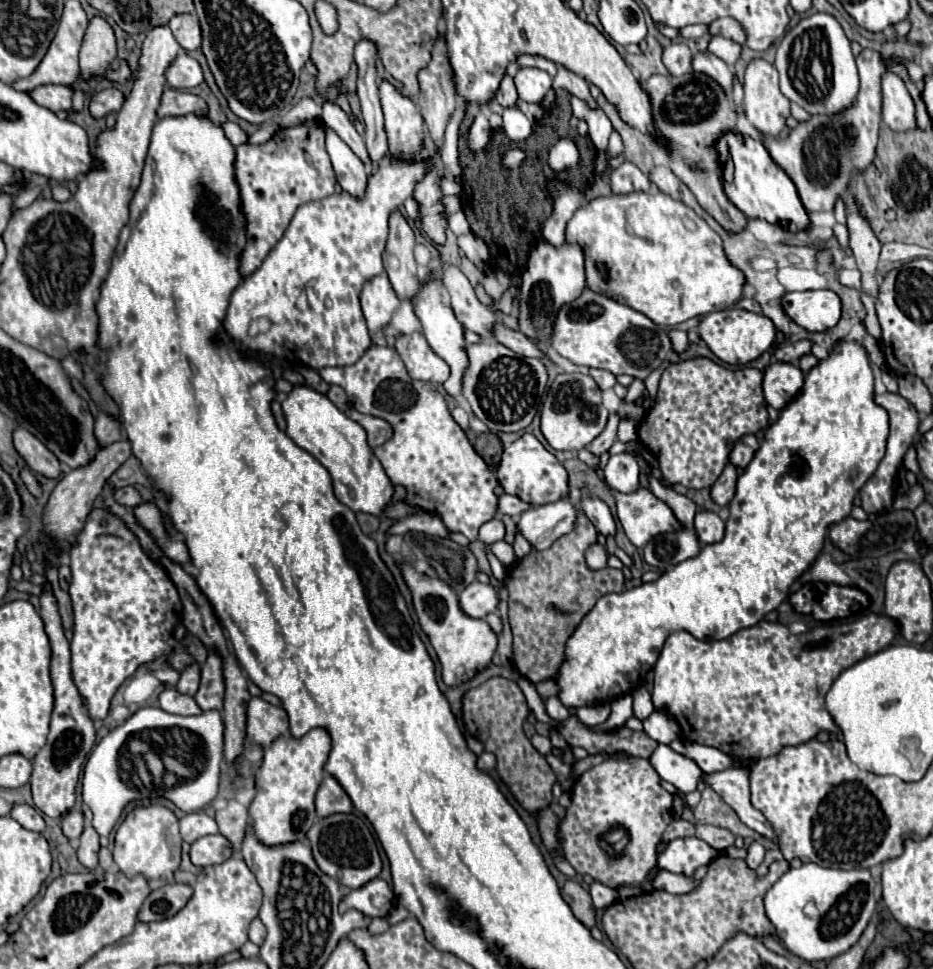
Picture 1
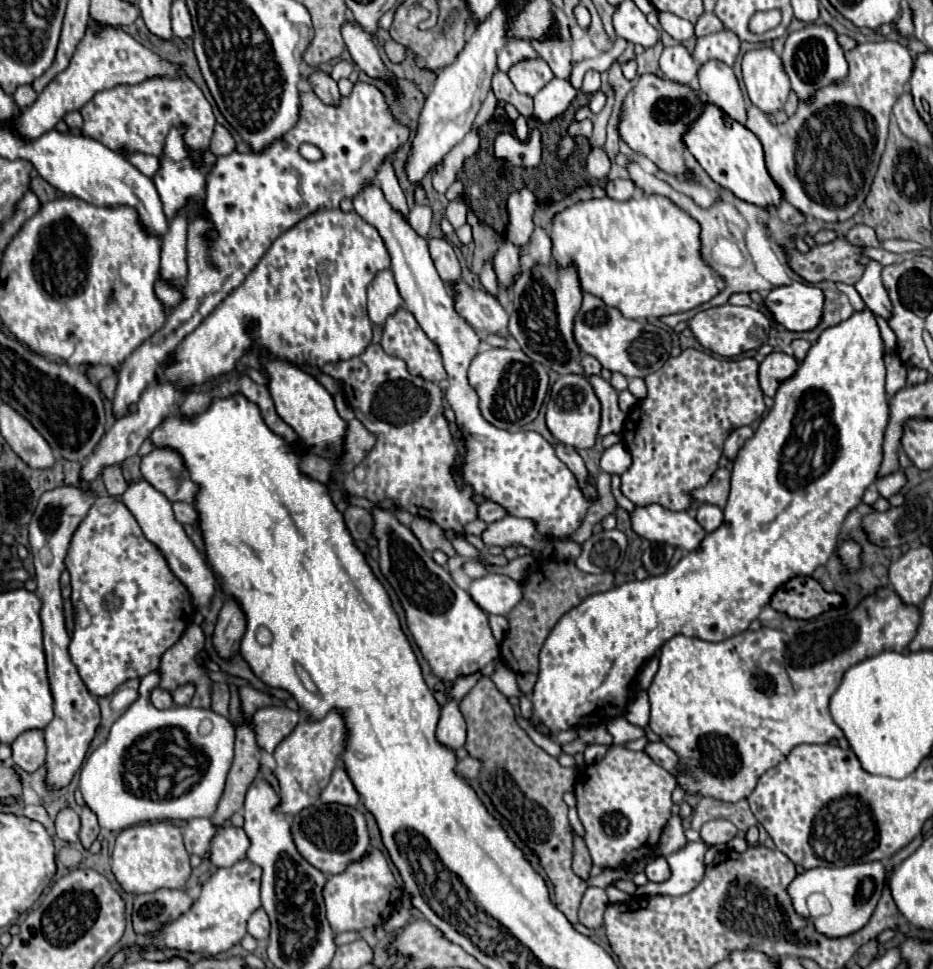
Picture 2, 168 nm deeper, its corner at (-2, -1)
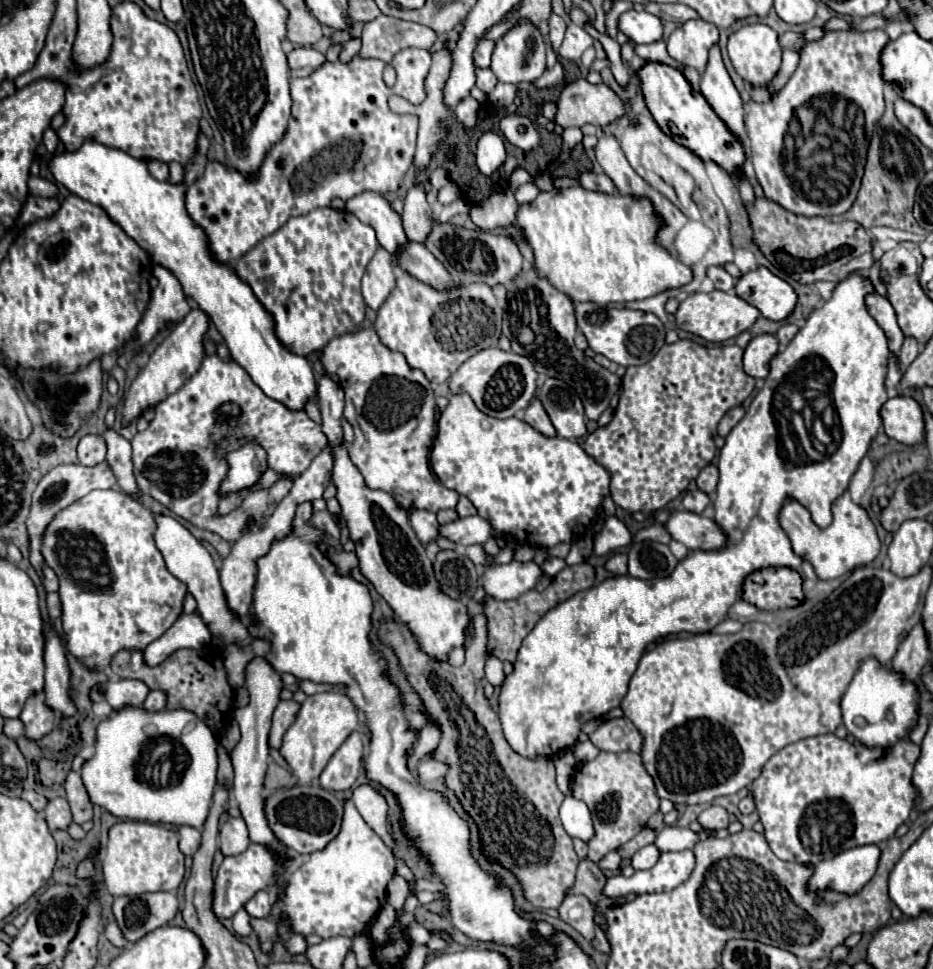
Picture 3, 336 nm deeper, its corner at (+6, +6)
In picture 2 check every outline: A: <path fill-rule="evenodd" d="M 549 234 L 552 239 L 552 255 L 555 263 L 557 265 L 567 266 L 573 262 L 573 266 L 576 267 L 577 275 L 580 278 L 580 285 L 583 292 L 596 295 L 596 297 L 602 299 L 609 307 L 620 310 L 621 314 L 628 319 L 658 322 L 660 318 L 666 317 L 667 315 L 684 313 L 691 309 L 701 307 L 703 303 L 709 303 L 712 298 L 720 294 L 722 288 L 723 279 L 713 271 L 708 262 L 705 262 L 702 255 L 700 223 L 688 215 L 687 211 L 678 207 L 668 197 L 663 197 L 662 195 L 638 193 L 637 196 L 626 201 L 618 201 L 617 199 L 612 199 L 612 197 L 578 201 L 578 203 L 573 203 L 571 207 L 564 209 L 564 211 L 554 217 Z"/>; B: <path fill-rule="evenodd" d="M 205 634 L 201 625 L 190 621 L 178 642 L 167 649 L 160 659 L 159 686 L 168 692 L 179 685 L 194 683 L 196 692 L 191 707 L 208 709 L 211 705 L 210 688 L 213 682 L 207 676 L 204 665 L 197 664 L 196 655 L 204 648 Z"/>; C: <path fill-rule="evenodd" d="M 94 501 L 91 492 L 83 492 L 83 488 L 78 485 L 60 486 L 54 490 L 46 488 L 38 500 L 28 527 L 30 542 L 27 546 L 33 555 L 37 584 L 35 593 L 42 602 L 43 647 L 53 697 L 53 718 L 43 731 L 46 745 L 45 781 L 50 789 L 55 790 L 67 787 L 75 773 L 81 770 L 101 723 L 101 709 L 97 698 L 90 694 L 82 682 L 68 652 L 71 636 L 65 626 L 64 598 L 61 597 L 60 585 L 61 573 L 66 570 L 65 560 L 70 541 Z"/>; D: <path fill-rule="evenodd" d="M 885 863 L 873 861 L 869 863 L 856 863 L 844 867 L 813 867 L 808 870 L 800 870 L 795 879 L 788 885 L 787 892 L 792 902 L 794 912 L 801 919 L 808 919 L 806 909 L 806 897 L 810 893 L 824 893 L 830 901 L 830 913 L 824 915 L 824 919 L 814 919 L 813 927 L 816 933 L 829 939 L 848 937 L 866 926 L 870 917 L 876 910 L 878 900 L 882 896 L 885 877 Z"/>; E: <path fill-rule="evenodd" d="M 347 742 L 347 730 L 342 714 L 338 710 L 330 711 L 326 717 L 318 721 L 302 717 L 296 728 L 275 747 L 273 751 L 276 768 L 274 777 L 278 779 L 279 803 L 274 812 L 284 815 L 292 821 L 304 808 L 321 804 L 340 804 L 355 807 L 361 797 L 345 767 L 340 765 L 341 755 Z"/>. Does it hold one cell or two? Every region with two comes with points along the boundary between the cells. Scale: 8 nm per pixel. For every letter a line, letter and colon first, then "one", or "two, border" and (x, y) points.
A: one
B: one
C: one
D: one
E: two, border (339, 765), (332, 771), (329, 780), (321, 790), (318, 797), (320, 802)

